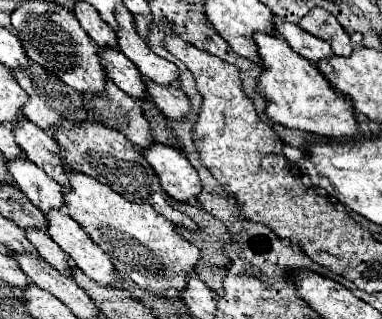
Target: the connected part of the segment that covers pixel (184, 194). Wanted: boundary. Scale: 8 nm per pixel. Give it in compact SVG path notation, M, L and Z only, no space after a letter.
M154 143L150 149L144 151L144 157L150 161L150 165L160 177L162 189L172 199L180 203L198 205L198 195L202 191L198 171L178 149Z

